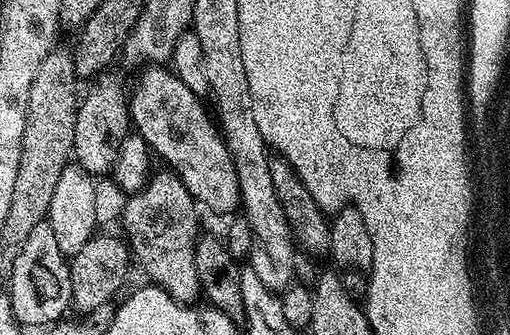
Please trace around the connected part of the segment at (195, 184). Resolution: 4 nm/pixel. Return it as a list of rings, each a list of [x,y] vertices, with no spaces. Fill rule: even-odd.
[[[145,65],[139,74],[136,87],[130,90],[128,103],[135,133],[146,142],[157,159],[160,157],[164,161],[161,163],[180,175],[190,196],[201,207],[209,206],[216,214],[235,215],[241,209],[238,172],[209,107],[207,110],[202,98],[163,65]]]

